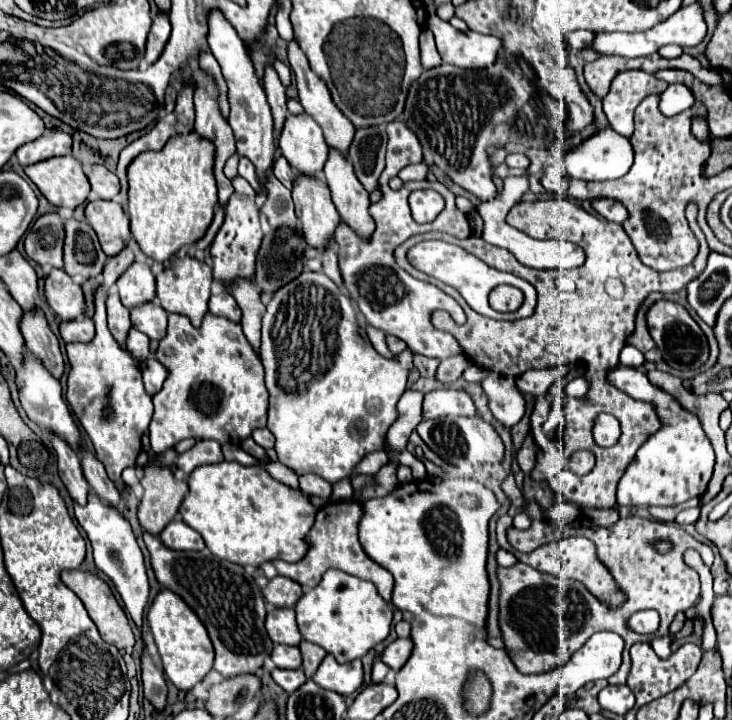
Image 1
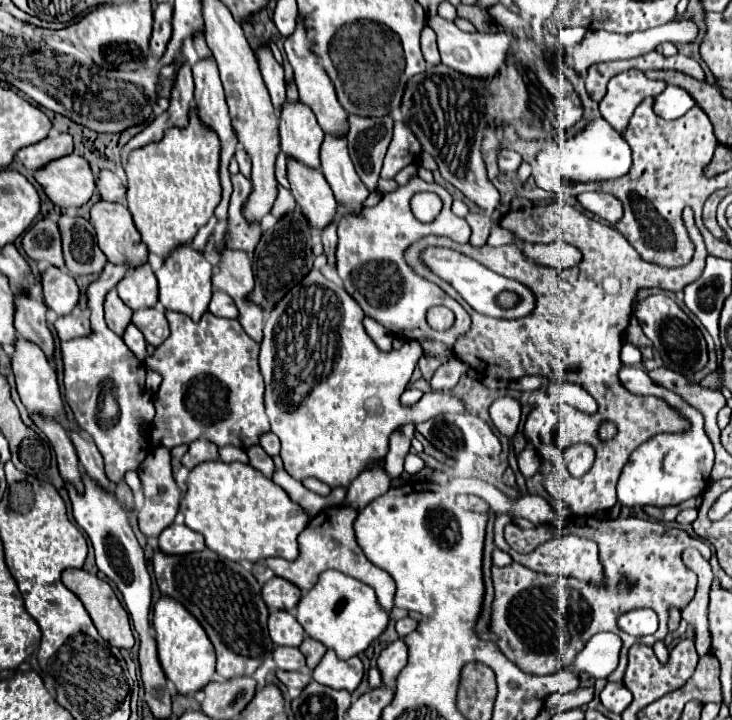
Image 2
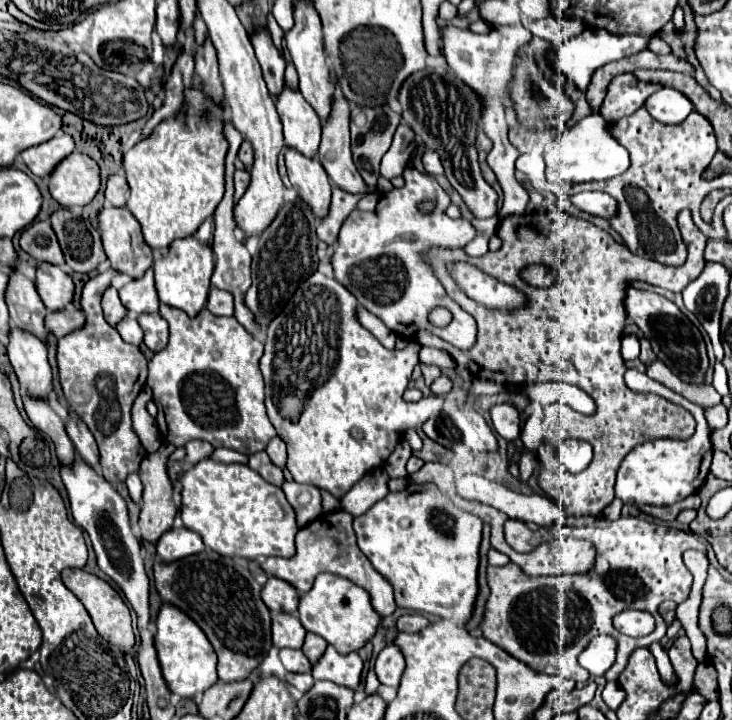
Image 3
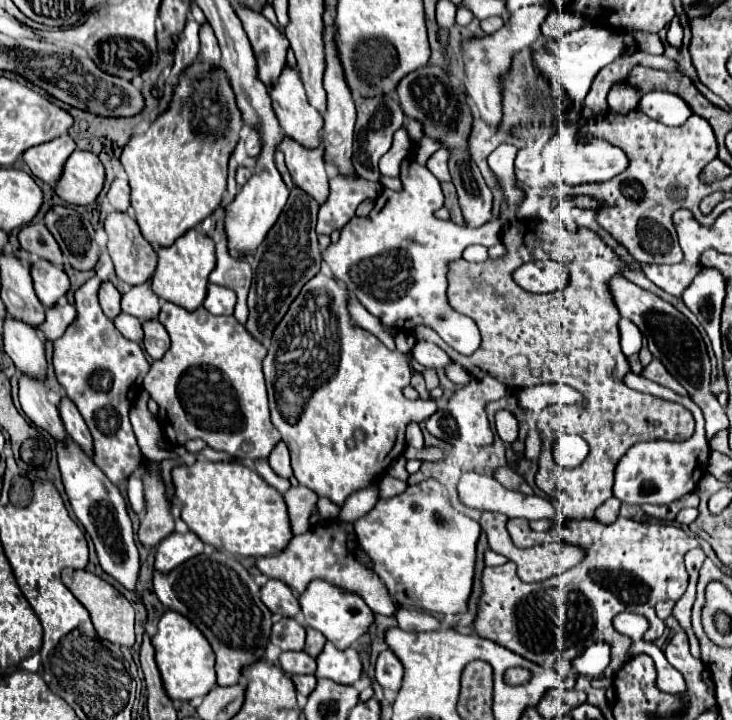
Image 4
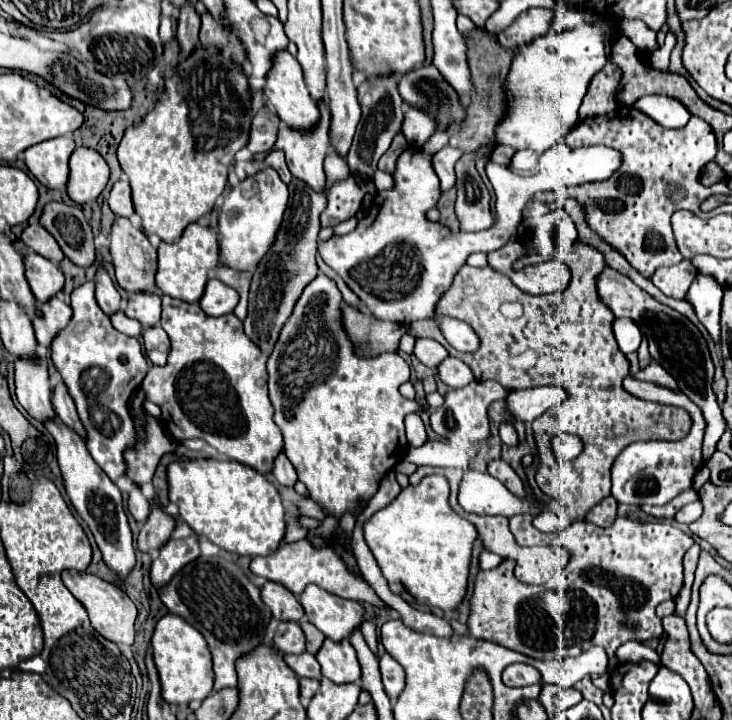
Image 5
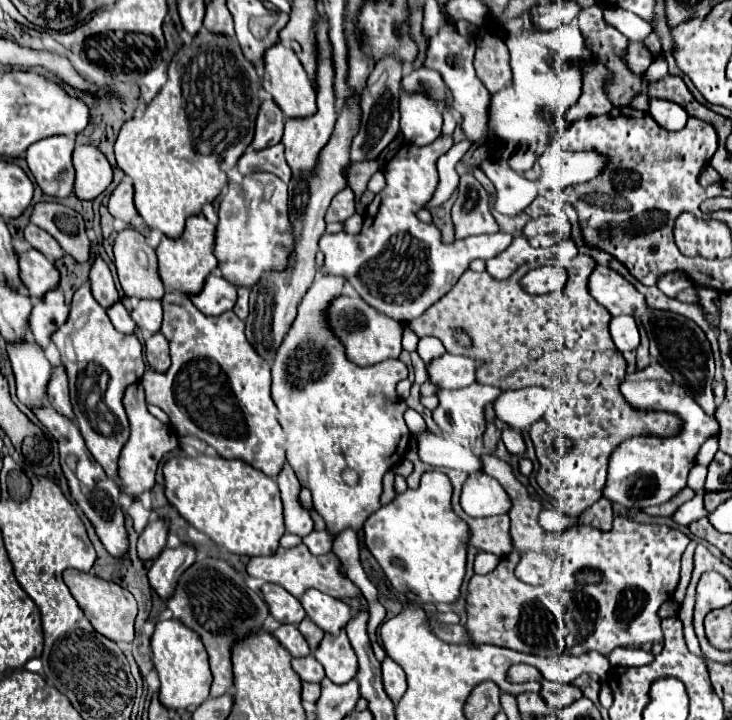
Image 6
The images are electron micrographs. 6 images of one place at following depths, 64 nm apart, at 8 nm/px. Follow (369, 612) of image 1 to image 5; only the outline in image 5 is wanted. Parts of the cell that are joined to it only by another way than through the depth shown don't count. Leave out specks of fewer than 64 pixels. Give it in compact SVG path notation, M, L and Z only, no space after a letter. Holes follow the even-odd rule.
M310 584L300 596L308 622L312 622L326 638L334 642L348 640L350 634L364 622L364 606L356 600L346 600L324 588Z

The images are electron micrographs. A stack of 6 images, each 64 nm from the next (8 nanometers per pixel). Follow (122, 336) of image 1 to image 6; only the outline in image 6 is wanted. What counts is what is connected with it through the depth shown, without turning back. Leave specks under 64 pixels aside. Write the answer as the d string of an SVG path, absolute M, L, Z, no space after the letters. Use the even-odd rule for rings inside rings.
M100 256L96 258L96 262L90 270L90 284L92 284L94 298L102 304L102 308L110 308L112 304L116 304L120 300L112 274L110 274L110 268Z

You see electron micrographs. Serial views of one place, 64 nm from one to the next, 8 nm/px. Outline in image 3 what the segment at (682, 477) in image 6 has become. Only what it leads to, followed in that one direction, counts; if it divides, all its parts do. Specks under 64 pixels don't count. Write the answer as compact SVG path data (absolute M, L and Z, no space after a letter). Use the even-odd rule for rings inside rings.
M626 370L624 382L630 390L636 392L652 392L658 394L682 408L686 408L694 418L696 418L696 432L688 440L672 440L672 438L660 438L660 440L650 440L640 446L636 446L622 462L616 478L616 496L624 504L652 504L652 506L668 506L674 502L684 500L686 496L692 496L694 492L700 490L704 484L710 464L712 464L712 442L710 442L710 432L708 432L708 422L704 416L704 410L680 394L672 392L670 388L664 388L662 384L656 384L652 378L638 370Z

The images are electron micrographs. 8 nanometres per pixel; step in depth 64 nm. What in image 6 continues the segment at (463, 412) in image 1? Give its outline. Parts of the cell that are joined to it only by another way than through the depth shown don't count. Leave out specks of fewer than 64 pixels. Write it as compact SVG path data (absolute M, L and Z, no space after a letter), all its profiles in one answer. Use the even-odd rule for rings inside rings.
M322 276L304 294L298 316L284 336L274 360L272 360L272 400L278 408L278 422L286 432L286 460L294 468L302 486L312 492L312 502L316 512L326 520L326 528L336 536L344 528L358 530L366 518L380 508L382 476L386 470L396 466L404 454L410 434L402 418L408 404L396 394L396 384L408 378L408 368L402 360L382 360L374 366L356 366L346 358L344 346L336 340L332 328L328 328L328 304L340 296L344 288L342 276ZM352 468L350 484L342 480L342 472Z

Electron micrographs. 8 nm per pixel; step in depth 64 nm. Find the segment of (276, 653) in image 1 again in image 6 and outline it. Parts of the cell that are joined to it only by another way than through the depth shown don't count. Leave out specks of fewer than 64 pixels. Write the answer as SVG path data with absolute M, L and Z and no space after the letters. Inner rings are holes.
M312 654L304 658L292 658L292 668L304 682L320 682L324 678L324 668Z

